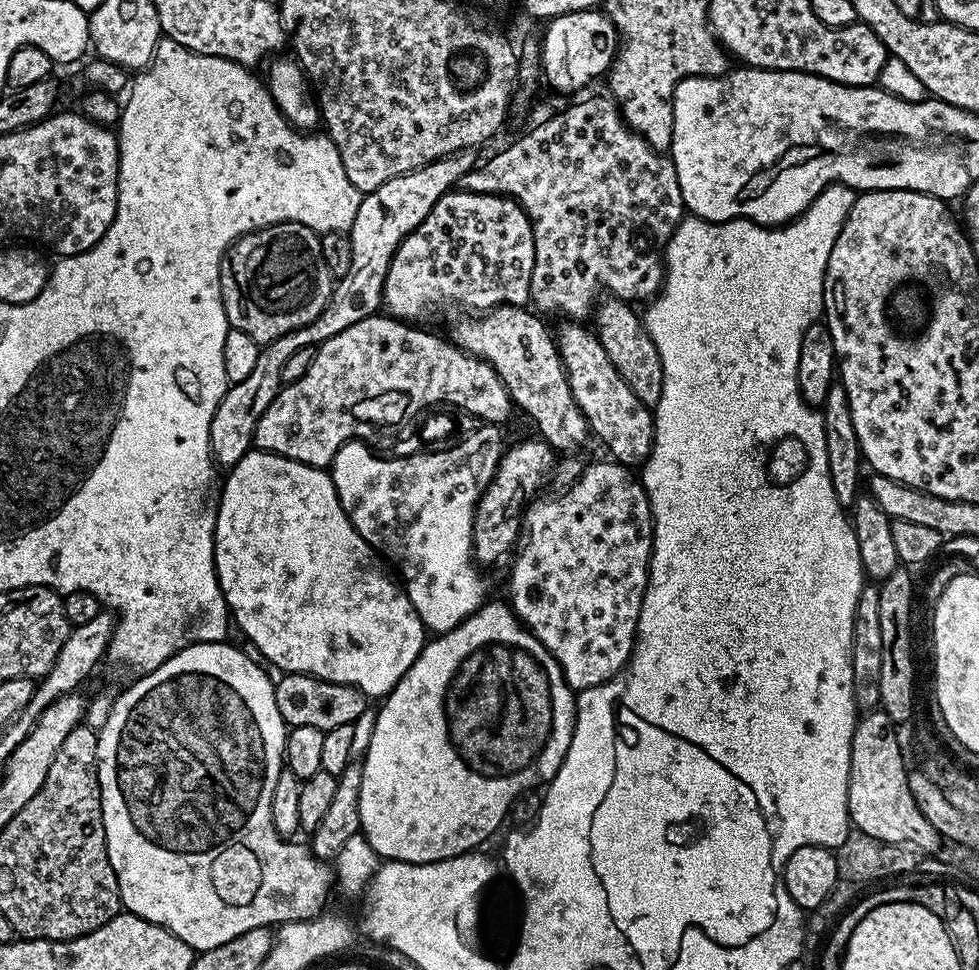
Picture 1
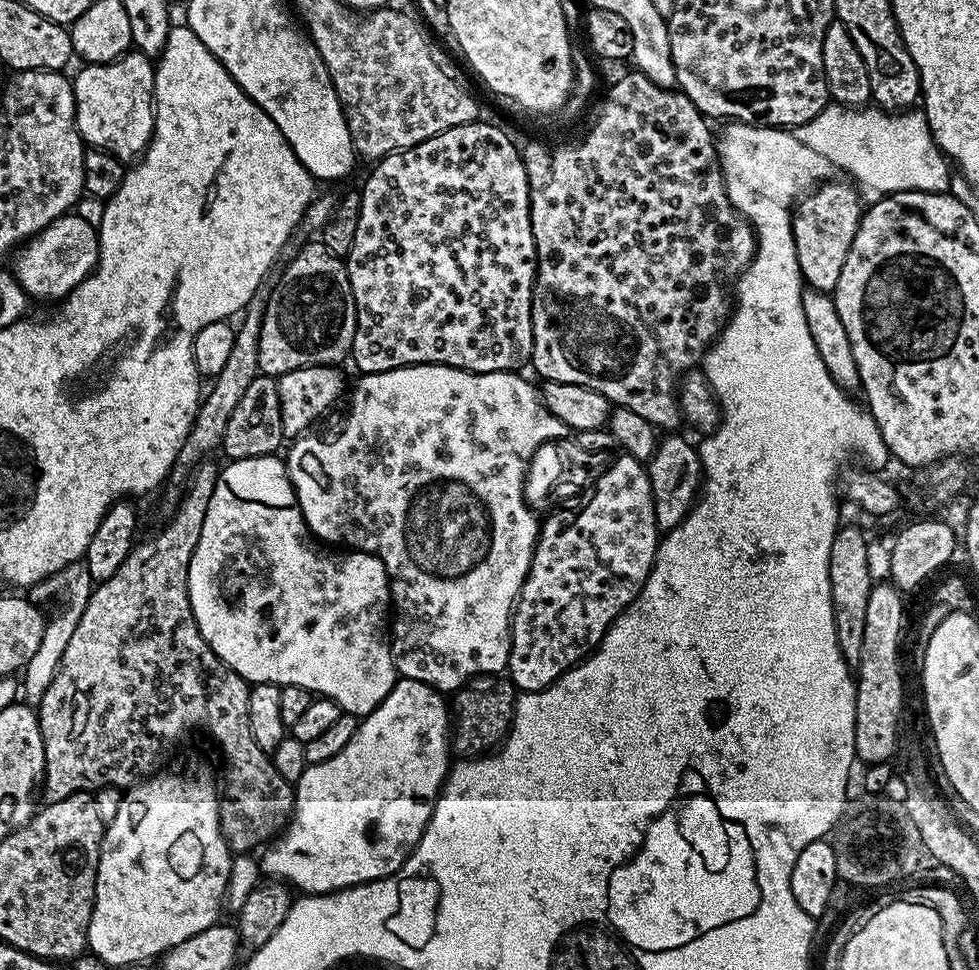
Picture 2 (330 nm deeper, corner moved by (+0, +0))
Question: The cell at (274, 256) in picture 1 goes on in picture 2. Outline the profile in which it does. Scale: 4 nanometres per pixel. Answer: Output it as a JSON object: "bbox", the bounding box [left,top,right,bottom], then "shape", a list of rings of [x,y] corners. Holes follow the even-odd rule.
{"bbox":[258,242,356,378],"shape":[[[321,242],[308,244],[284,268],[280,281],[271,285],[258,338],[258,366],[266,376],[279,378],[290,370],[319,364],[339,365],[349,359],[356,303],[350,286],[347,263]]]}

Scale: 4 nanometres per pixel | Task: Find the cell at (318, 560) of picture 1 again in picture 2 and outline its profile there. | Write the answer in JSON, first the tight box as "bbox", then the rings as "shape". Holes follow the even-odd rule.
{"bbox":[188,454,398,718],"shape":[[[273,454],[270,456],[259,456],[258,458],[246,458],[245,460],[234,460],[225,463],[225,468],[219,469],[216,477],[216,485],[214,486],[214,494],[210,498],[210,510],[206,510],[206,522],[202,522],[202,538],[198,538],[198,546],[194,550],[194,558],[190,558],[190,570],[188,571],[188,593],[190,594],[190,606],[194,618],[198,622],[198,630],[202,634],[202,638],[210,646],[210,650],[214,654],[218,654],[218,658],[226,666],[230,666],[230,670],[234,670],[239,676],[248,681],[249,685],[253,684],[293,684],[294,686],[302,686],[306,690],[310,690],[317,697],[333,700],[340,707],[341,713],[363,718],[369,716],[371,712],[384,703],[386,694],[390,694],[392,687],[396,685],[398,673],[394,666],[394,658],[392,657],[392,645],[389,637],[386,635],[386,621],[390,616],[390,581],[388,579],[388,571],[384,563],[379,560],[374,554],[369,552],[358,552],[355,550],[325,550],[308,531],[303,514],[300,513],[300,507],[296,505],[296,492],[292,488],[292,483],[288,477],[288,465],[279,455]]]}

